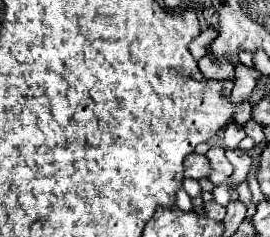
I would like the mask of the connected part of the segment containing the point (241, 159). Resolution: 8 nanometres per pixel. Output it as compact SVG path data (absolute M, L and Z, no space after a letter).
M227 149L227 159L235 165L235 173L229 177L231 181L245 181L251 169L251 157L243 149Z

